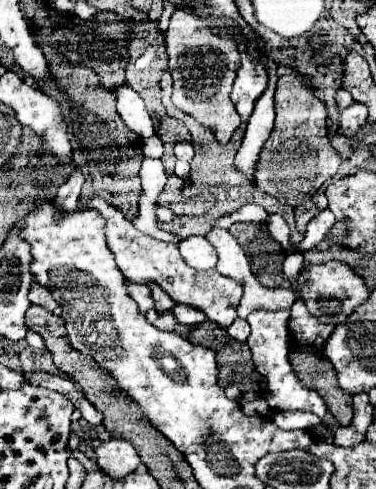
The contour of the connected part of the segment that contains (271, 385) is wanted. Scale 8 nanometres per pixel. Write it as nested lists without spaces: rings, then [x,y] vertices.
[[[254,310],[254,312],[248,314],[248,324],[252,328],[252,334],[250,334],[248,342],[250,342],[254,366],[256,366],[256,372],[262,374],[266,378],[266,382],[268,382],[266,402],[276,412],[310,410],[310,412],[314,412],[314,414],[318,414],[322,418],[326,414],[326,404],[322,402],[322,398],[318,396],[316,390],[308,390],[308,388],[304,388],[300,384],[300,380],[296,378],[296,374],[294,374],[292,366],[290,366],[290,360],[288,360],[288,352],[290,352],[288,318],[290,318],[290,310],[280,310],[280,312]]]

